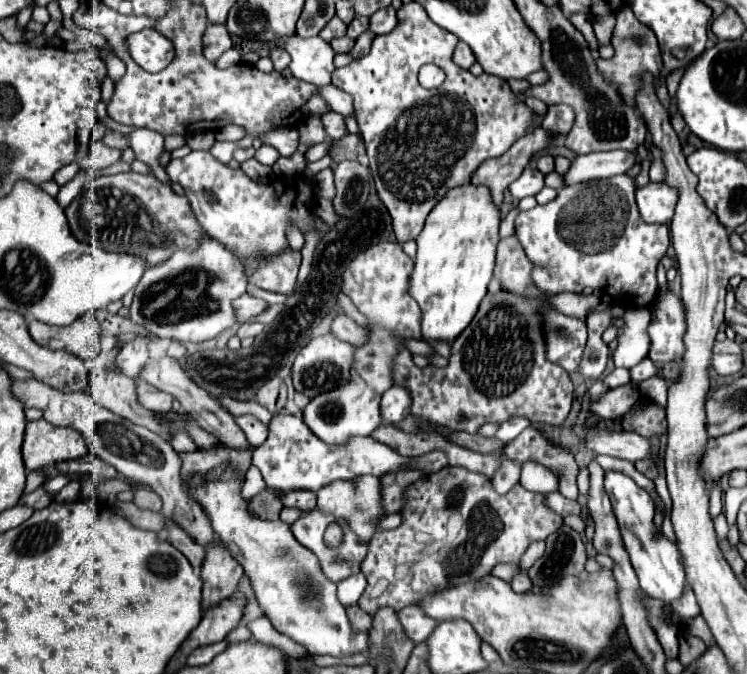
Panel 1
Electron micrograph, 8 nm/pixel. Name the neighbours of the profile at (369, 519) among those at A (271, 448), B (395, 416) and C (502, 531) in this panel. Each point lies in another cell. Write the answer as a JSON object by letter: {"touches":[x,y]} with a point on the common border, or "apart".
{"A":{"touches":[348,478]},"B":"apart","C":{"touches":[373,536]}}

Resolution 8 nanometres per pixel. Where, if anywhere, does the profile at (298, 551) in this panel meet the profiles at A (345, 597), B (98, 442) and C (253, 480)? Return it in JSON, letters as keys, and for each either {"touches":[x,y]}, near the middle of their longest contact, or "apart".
{"A":{"touches":[338,598]},"B":{"touches":[193,497]},"C":{"touches":[240,492]}}

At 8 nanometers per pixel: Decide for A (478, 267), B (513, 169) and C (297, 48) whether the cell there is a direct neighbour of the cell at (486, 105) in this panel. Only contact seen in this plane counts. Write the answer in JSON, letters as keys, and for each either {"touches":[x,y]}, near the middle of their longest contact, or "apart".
{"A":{"touches":[436,204]},"B":{"touches":[495,157]},"C":{"touches":[331,75]}}

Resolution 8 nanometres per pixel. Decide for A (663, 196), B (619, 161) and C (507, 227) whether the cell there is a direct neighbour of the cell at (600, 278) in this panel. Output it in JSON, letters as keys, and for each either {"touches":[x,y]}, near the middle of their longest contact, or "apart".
{"A":{"touches":[639,213]},"B":{"touches":[595,179]},"C":{"touches":[514,222]}}

